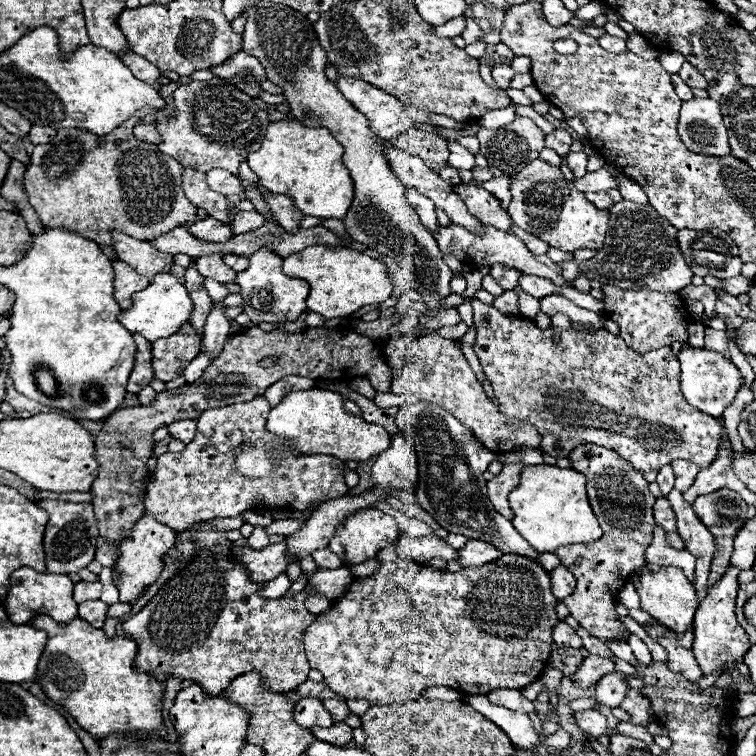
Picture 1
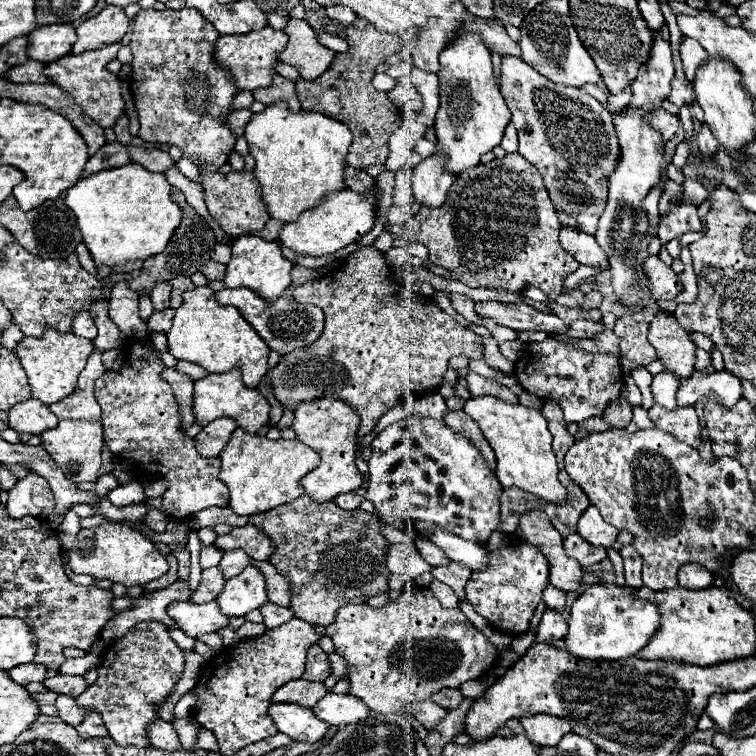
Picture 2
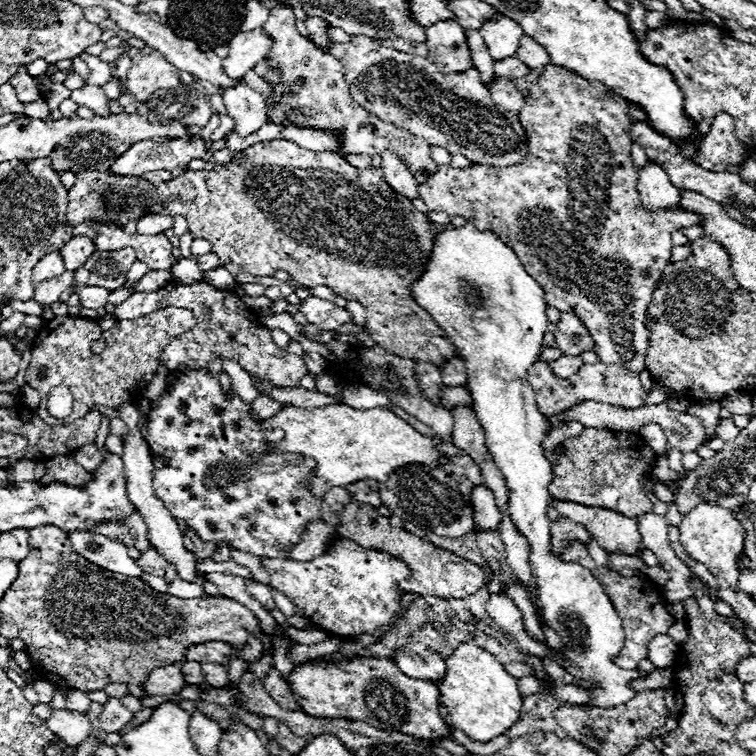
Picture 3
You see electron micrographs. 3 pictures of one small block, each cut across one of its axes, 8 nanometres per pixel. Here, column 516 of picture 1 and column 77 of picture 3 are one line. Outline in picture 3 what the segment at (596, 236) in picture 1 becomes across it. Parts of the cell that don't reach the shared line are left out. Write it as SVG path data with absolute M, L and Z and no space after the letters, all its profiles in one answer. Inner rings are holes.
M272 140L272 142L260 142L254 146L248 146L246 150L242 150L232 162L228 164L216 164L214 170L186 170L182 176L172 178L168 182L162 182L160 186L150 184L146 178L142 176L114 176L110 172L98 172L98 170L86 170L76 174L76 182L74 186L68 190L68 210L66 210L66 224L68 226L78 226L82 222L94 220L94 222L102 222L102 224L116 224L116 226L124 226L128 220L138 220L144 214L168 214L168 216L184 216L188 220L188 230L192 234L192 238L204 238L212 244L212 252L218 256L218 264L236 264L240 266L242 272L250 274L250 276L270 276L274 270L284 268L290 272L292 282L298 286L306 286L306 288L316 288L316 286L328 286L332 288L338 296L346 298L346 300L356 300L364 306L366 310L366 324L364 330L372 336L372 340L382 346L382 350L386 350L388 354L402 354L402 356L410 356L416 360L426 360L432 362L436 366L440 366L442 362L446 362L446 358L458 356L454 346L450 344L450 340L442 334L442 330L436 326L436 322L430 318L430 314L426 314L426 310L422 310L414 298L410 296L410 284L422 274L422 268L426 268L426 262L430 260L432 254L432 244L434 244L434 232L432 222L428 220L428 216L420 214L412 202L408 198L402 198L400 194L394 194L394 190L390 190L382 178L382 170L378 168L368 168L368 170L360 170L350 166L342 156L334 154L334 152L312 152L306 148L300 148L294 142L288 140Z

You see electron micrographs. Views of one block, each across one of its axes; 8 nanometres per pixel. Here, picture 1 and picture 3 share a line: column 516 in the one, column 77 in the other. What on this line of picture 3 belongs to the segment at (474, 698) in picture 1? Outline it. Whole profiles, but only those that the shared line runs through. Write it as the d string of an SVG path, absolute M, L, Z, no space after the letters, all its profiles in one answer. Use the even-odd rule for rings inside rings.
M72 710L52 712L52 716L46 720L46 726L56 734L56 738L60 742L64 742L70 748L80 746L92 732L88 718L80 712L72 712Z

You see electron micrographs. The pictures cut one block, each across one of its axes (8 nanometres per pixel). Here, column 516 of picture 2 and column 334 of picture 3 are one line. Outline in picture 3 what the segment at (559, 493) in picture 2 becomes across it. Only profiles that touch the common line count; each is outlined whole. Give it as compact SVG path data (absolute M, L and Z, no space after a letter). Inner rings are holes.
M332 404L308 410L286 406L272 418L262 420L260 424L266 430L282 428L286 432L282 440L266 442L266 452L270 454L290 452L316 460L314 476L306 482L306 488L316 498L322 498L330 488L348 486L360 480L386 482L386 478L398 466L406 464L436 466L438 458L442 456L436 450L436 444L432 444L432 438L422 436L384 406L370 410L358 410L346 404Z

